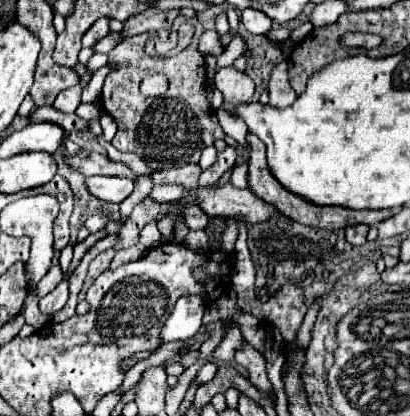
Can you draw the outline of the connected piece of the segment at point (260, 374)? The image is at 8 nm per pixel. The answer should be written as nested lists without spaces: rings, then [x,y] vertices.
[[[242,343],[240,345],[240,349],[236,351],[236,355],[234,355],[234,361],[238,363],[238,365],[242,365],[242,367],[246,367],[248,369],[248,373],[250,373],[250,381],[256,385],[256,387],[260,387],[262,391],[272,391],[272,385],[270,385],[270,381],[268,381],[268,377],[266,377],[266,367],[264,367],[264,357],[250,345],[250,343]]]

